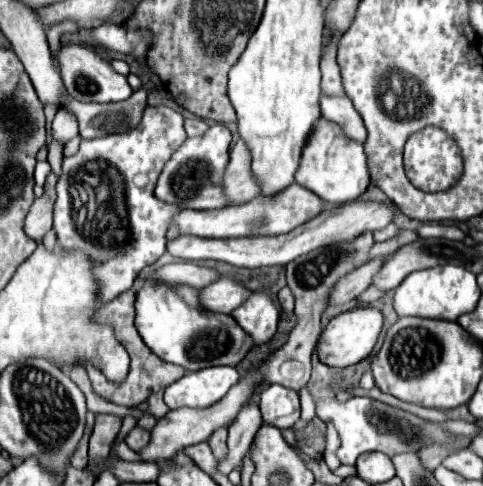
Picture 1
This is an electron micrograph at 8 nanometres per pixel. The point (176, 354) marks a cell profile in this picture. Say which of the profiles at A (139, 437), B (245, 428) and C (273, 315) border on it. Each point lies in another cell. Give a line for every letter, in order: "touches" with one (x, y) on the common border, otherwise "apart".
A: apart
B: apart
C: touches (242, 329)

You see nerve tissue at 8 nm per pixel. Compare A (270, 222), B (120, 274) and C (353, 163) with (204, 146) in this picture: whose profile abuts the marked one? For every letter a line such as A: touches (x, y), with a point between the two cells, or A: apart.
A: touches (203, 209)
B: touches (159, 176)
C: apart

